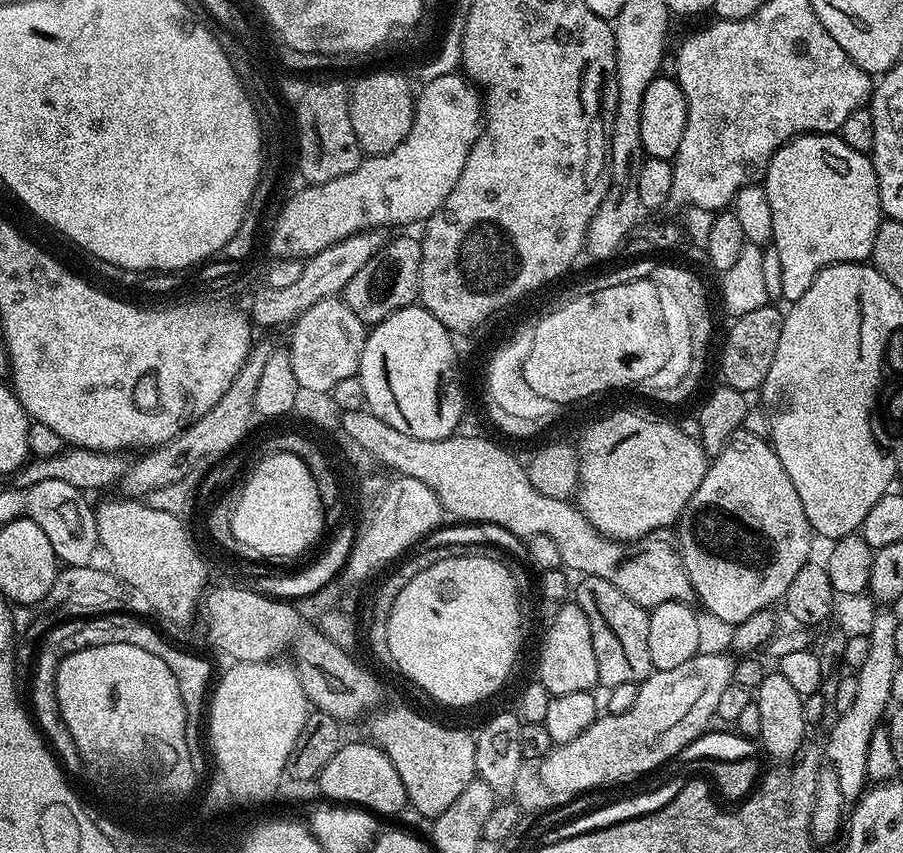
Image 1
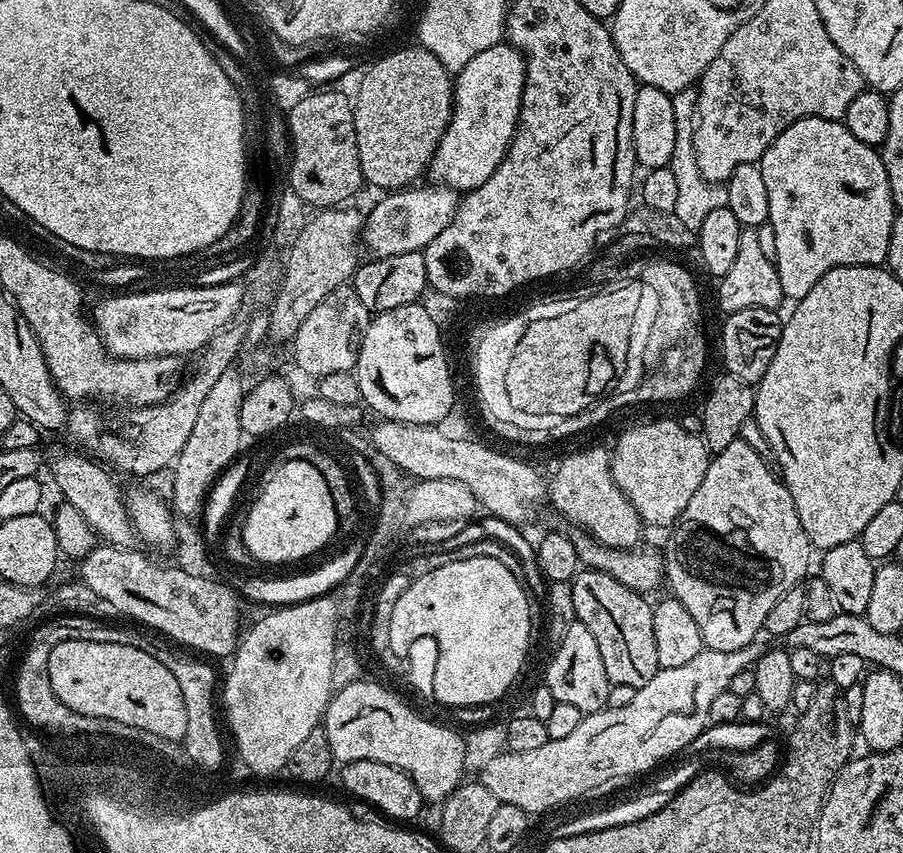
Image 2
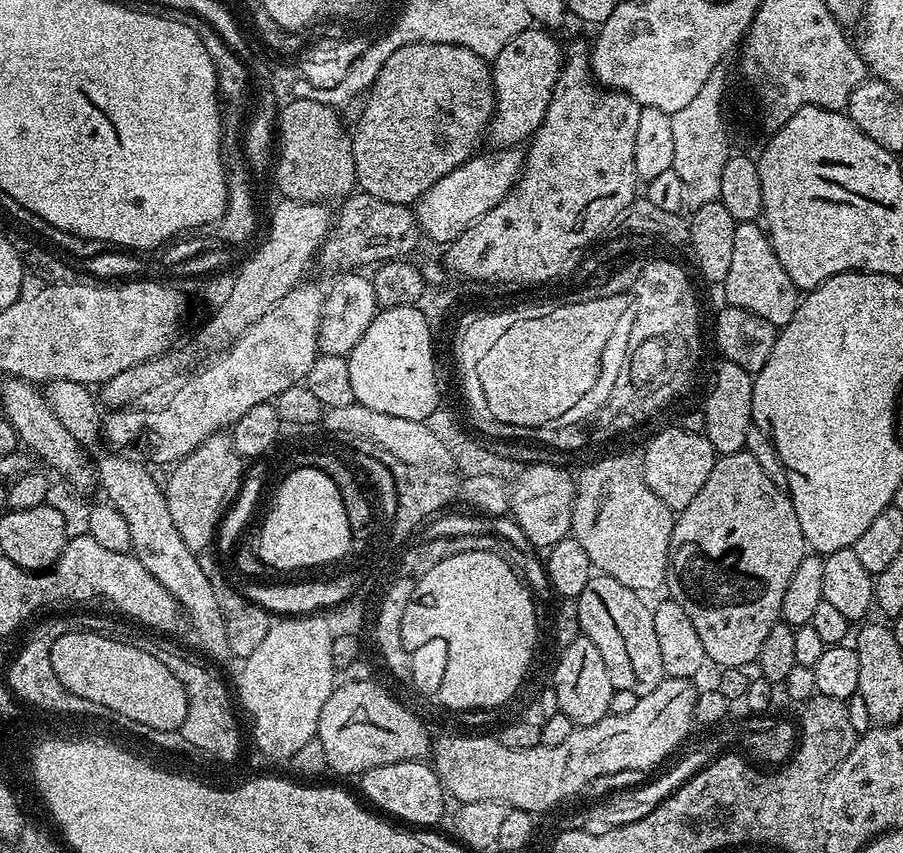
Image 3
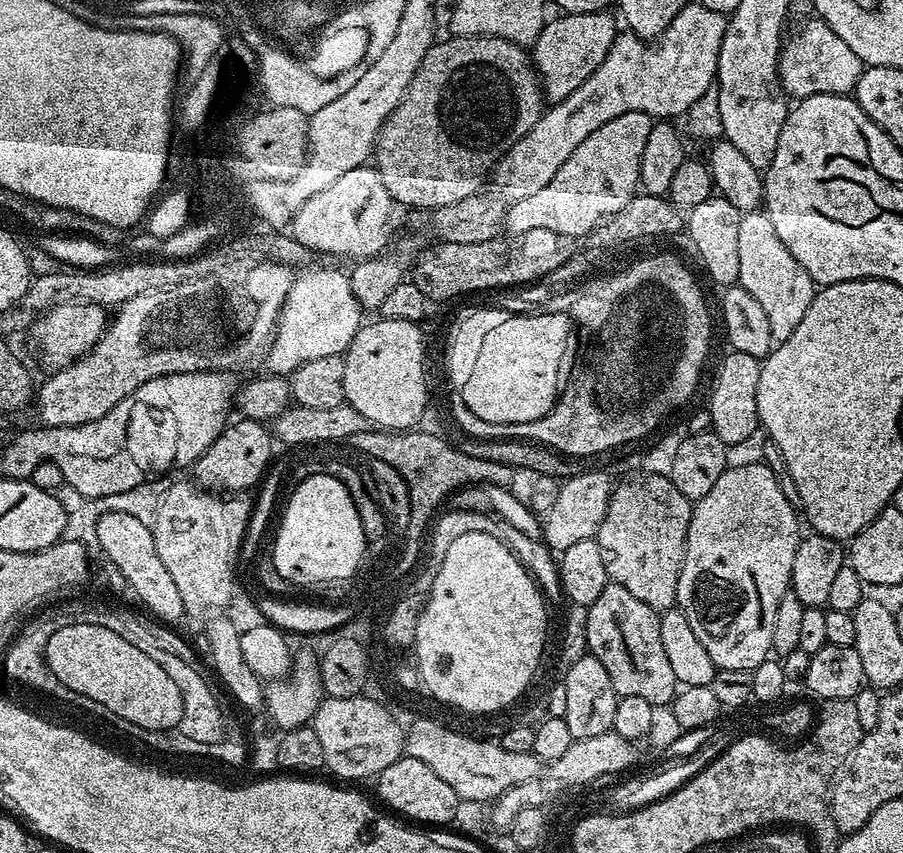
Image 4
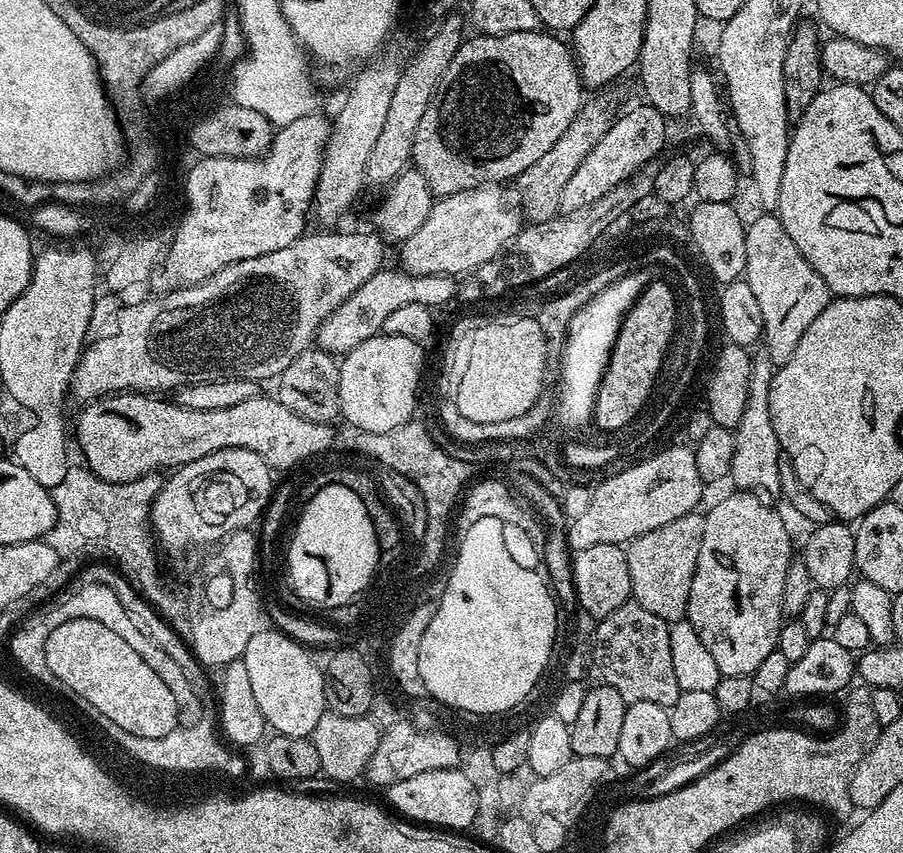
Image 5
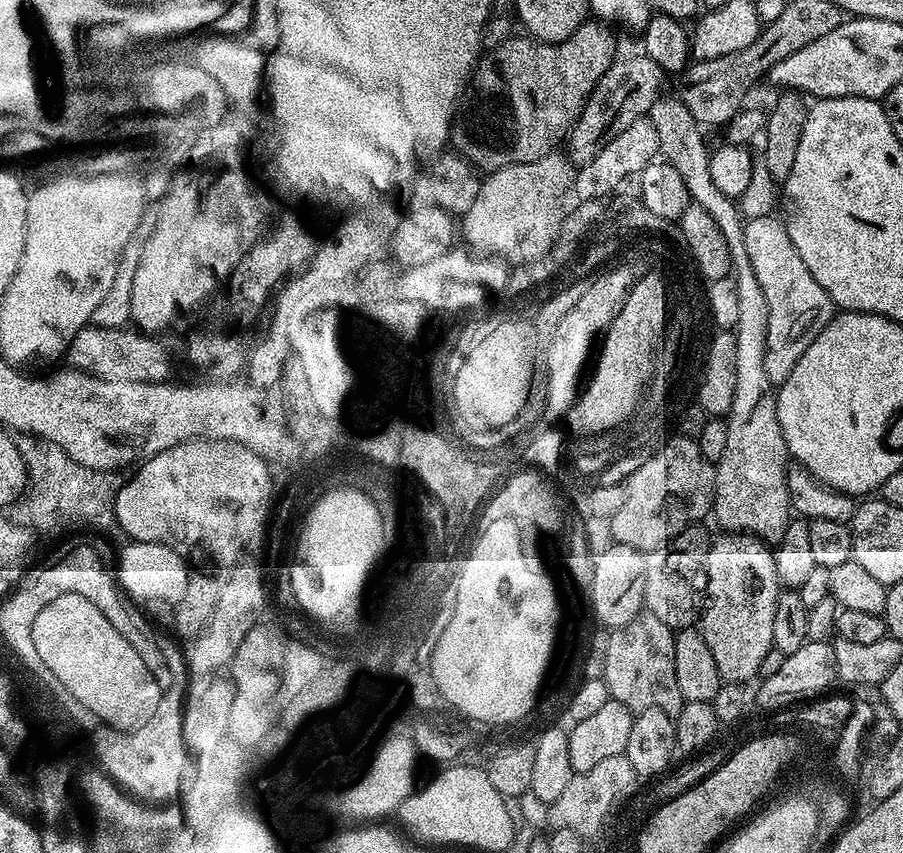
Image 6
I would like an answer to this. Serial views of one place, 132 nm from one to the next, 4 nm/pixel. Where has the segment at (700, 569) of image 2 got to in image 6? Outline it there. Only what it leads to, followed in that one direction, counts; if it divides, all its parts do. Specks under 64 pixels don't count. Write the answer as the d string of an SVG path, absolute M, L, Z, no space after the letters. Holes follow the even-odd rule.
M720 534L720 537L713 539L707 545L706 553L708 557L704 560L704 572L708 575L708 597L703 597L702 611L698 616L698 631L702 639L706 642L706 646L710 646L710 654L714 654L714 663L718 666L718 674L721 681L724 682L748 682L751 681L751 676L760 672L763 659L771 650L772 639L774 638L774 612L776 610L776 603L782 591L782 585L778 578L778 566L776 565L776 553L765 541L760 540L757 536L751 534Z

